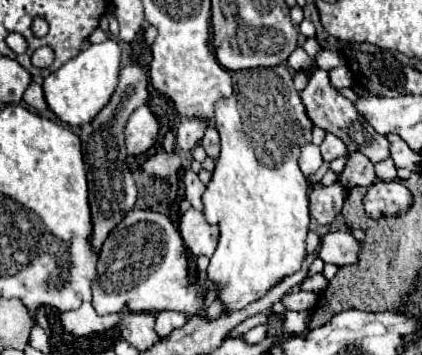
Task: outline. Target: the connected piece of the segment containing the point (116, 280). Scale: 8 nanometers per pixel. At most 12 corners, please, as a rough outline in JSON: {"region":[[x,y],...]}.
{"region":[[133,209],[105,239],[97,315],[203,299],[163,213]]}

